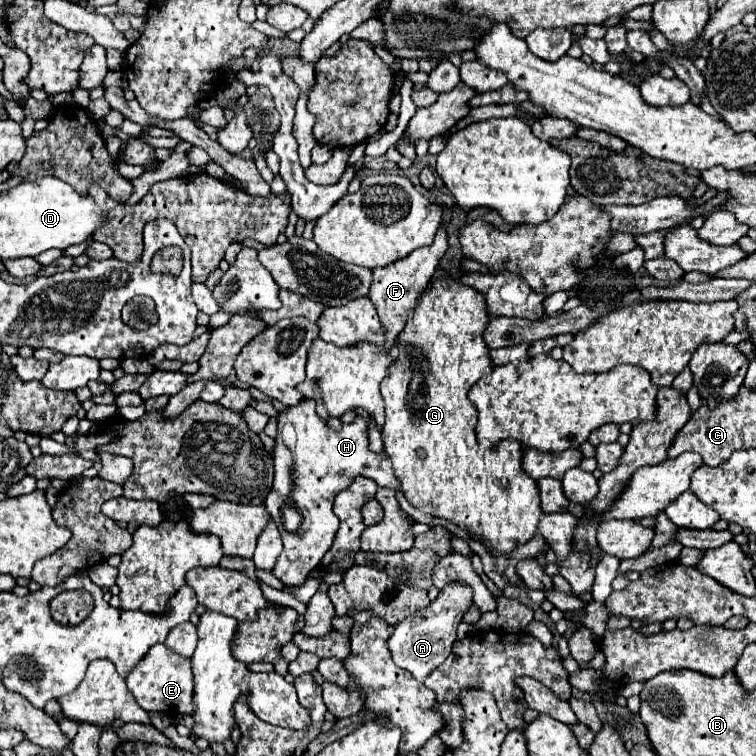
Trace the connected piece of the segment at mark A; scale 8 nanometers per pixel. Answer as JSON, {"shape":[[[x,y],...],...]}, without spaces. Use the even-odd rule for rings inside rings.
{"shape":[[[450,582],[444,590],[438,592],[436,600],[432,600],[426,608],[414,612],[394,626],[390,636],[390,652],[392,660],[398,668],[408,670],[416,680],[424,680],[432,670],[436,670],[452,652],[452,644],[456,640],[456,628],[462,622],[462,616],[474,604],[472,590],[464,582]]]}

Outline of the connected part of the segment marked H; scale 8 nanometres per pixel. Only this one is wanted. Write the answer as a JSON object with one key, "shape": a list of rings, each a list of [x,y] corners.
{"shape":[[[302,400],[298,406],[288,408],[286,412],[280,412],[278,416],[278,438],[276,438],[276,446],[274,446],[274,486],[266,498],[266,508],[270,512],[270,516],[274,518],[280,534],[282,534],[282,542],[284,542],[284,550],[278,556],[278,562],[272,570],[272,574],[282,580],[282,584],[286,588],[298,588],[306,582],[308,574],[320,566],[324,554],[328,552],[328,548],[332,546],[334,534],[338,530],[338,518],[332,512],[332,504],[338,492],[346,490],[352,480],[356,476],[366,476],[372,478],[378,486],[386,486],[392,490],[400,490],[400,482],[394,478],[392,474],[392,466],[390,460],[384,452],[372,452],[368,448],[368,434],[366,434],[366,420],[364,418],[356,418],[350,424],[342,424],[338,418],[328,418],[322,420],[316,414],[316,402],[314,400]]]}

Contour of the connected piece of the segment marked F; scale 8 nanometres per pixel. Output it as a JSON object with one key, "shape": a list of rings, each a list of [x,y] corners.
{"shape":[[[442,226],[438,230],[438,238],[434,240],[434,244],[422,248],[422,250],[414,250],[410,256],[396,260],[384,268],[374,268],[374,286],[370,288],[370,300],[374,302],[374,308],[378,310],[378,316],[382,318],[382,326],[384,326],[384,336],[386,336],[386,350],[392,350],[396,336],[400,334],[402,326],[408,320],[410,310],[416,306],[418,302],[418,294],[420,290],[424,292],[424,288],[428,286],[428,282],[432,280],[432,274],[440,262],[440,258],[444,256],[448,248],[448,236],[446,236],[446,228]]]}

